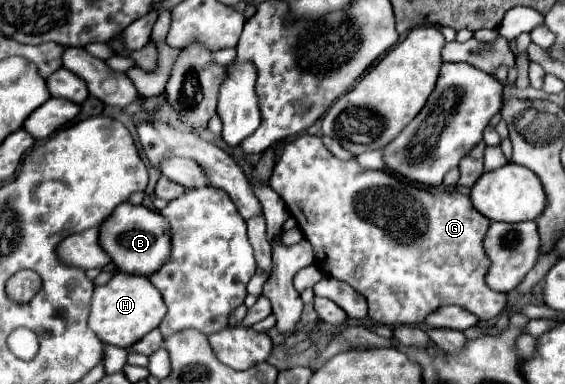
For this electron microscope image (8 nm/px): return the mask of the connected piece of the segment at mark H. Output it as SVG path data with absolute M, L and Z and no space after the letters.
M116 272L108 284L94 288L88 326L96 332L96 336L104 344L130 348L150 330L158 328L164 316L166 316L166 304L162 300L162 294L152 286L152 282L146 276Z

